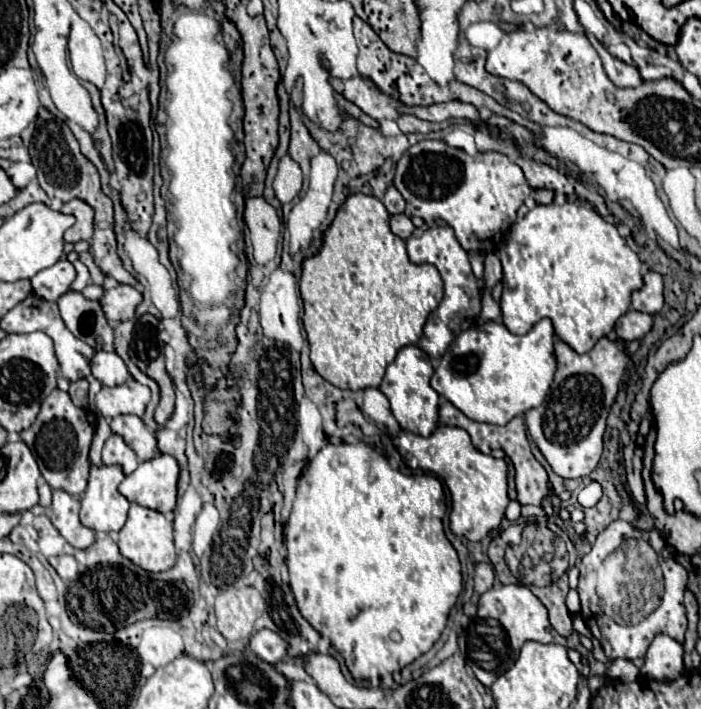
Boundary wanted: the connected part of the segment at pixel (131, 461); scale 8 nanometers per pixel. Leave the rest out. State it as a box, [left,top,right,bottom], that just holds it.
[102,435,138,475]

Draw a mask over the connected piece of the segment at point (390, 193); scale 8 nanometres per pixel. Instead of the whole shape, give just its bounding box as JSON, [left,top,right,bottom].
[382,187,404,215]

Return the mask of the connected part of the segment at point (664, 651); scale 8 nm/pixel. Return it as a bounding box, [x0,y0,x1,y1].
[640,635,684,681]

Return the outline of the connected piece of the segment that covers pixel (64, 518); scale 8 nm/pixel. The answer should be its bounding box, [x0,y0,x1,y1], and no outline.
[50,491,94,549]

